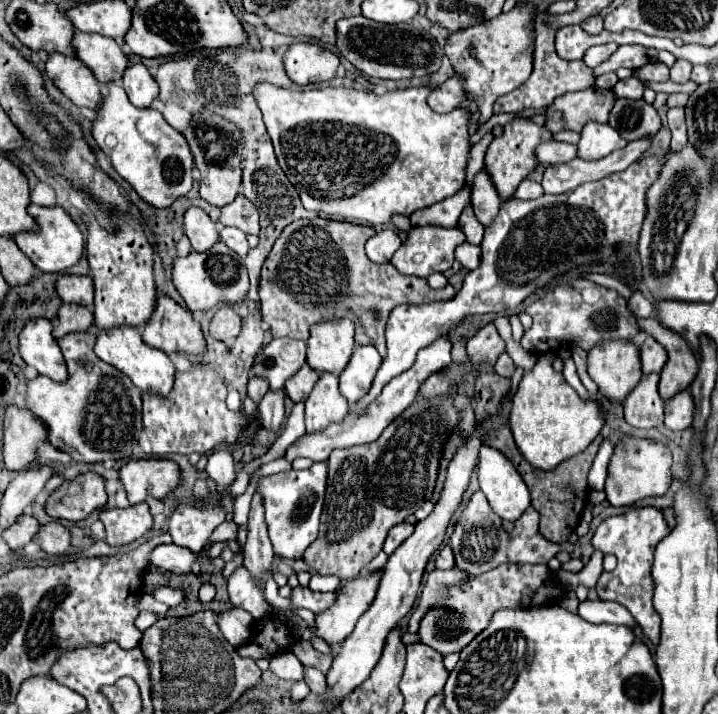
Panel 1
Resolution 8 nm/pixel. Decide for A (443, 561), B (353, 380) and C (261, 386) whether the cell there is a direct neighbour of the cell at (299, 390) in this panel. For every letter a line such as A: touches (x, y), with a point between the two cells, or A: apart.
A: apart
B: apart
C: apart

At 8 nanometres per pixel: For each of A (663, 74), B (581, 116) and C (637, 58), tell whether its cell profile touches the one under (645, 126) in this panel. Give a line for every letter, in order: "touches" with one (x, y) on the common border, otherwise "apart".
A: apart
B: touches (611, 110)
C: apart

